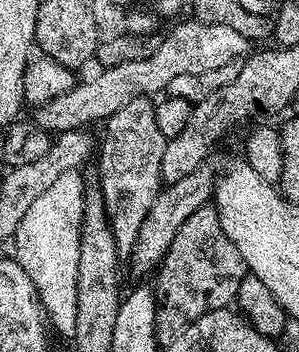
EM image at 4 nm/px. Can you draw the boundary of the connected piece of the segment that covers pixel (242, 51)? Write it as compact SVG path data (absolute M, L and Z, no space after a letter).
M196 20L181 22L169 35L160 39L158 48L147 59L127 60L126 63L102 69L90 82L78 81L63 96L36 107L35 124L41 130L48 130L53 136L69 129L92 127L92 122L109 119L137 97L160 95L177 76L220 68L237 59L244 59L250 50L251 42L232 28Z

